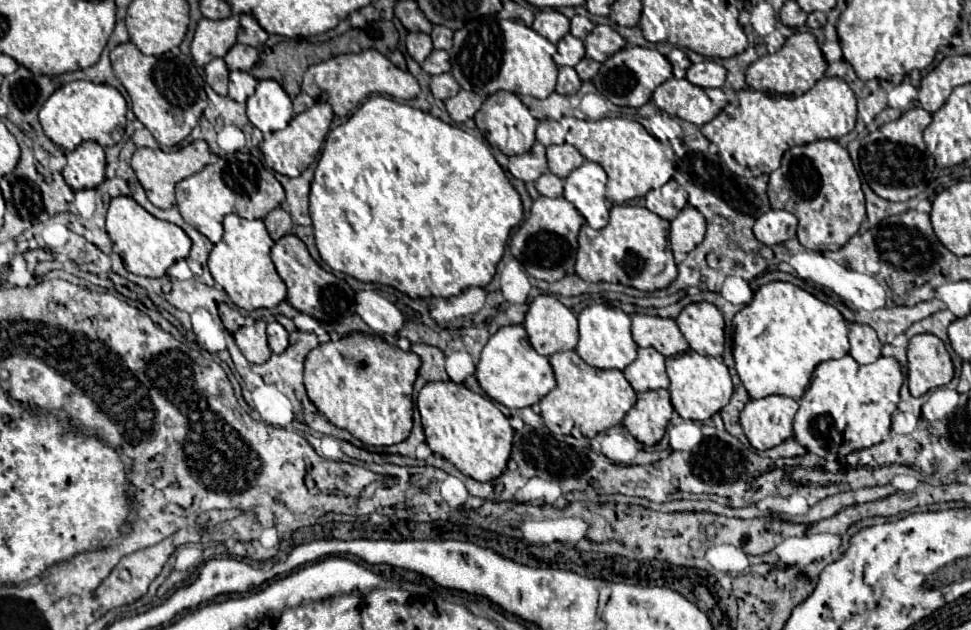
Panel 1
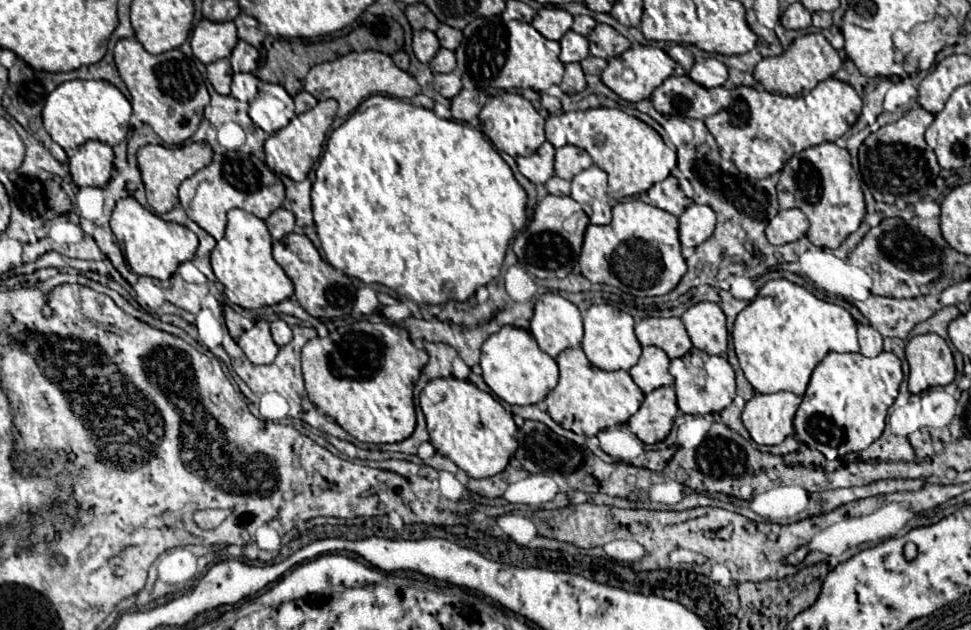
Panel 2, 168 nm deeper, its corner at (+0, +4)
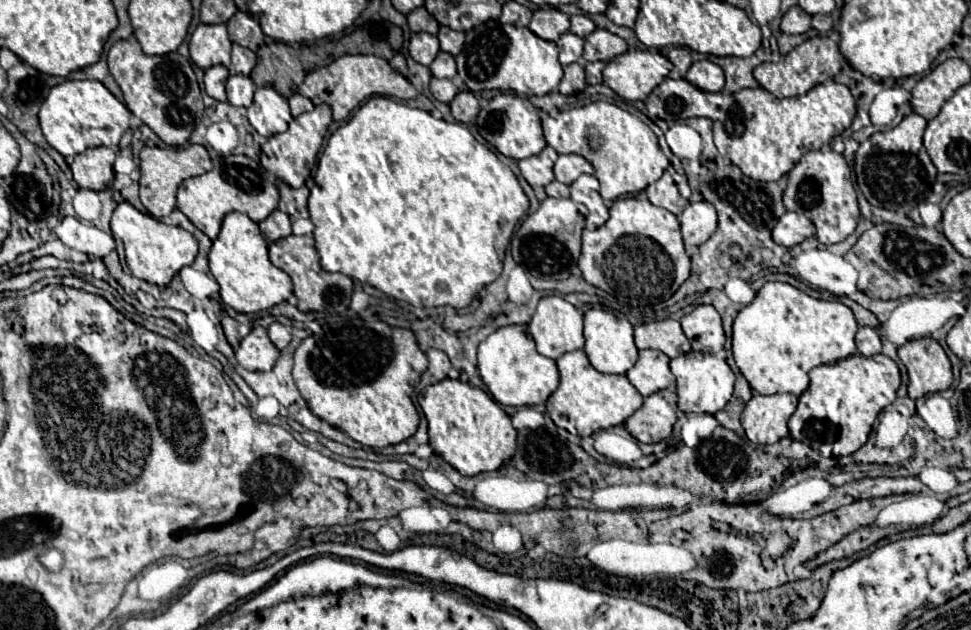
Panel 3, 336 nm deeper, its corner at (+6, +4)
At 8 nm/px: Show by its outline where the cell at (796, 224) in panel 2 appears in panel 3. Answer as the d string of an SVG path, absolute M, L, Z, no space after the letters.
M785 212L773 230L773 240L781 246L791 248L795 244L801 244L813 234L815 234L815 224L805 214Z

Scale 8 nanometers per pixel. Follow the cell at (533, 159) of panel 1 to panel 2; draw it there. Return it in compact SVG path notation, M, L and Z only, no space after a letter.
M545 142L531 156L517 156L515 162L525 178L529 178L535 184L545 184L553 176L553 156L555 148L549 142Z

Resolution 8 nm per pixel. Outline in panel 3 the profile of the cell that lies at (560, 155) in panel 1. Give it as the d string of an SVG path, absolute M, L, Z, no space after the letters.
M561 154L555 162L555 178L561 184L573 184L573 180L577 180L581 174L593 174L593 166L577 154Z

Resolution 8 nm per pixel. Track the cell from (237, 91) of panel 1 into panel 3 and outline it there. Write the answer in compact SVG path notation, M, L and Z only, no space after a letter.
M229 76L227 80L227 100L233 106L245 106L249 108L249 104L253 102L253 94L255 94L255 84L249 76Z

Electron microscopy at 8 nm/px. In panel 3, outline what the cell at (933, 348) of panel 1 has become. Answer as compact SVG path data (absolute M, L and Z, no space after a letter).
M933 338L909 340L899 348L899 358L909 374L909 396L921 398L925 394L943 392L953 384L951 362Z

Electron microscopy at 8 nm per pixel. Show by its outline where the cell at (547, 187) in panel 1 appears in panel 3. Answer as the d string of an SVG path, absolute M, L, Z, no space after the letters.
M553 180L549 186L545 186L545 192L547 192L547 196L553 196L553 198L569 198L569 188L557 180Z

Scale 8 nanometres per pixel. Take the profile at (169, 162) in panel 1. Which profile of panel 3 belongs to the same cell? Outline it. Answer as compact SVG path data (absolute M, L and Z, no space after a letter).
M191 144L187 148L169 148L169 150L147 146L141 150L139 158L141 158L141 164L139 164L141 166L141 202L153 218L163 218L173 212L177 186L185 178L201 176L213 168L207 150L199 144Z

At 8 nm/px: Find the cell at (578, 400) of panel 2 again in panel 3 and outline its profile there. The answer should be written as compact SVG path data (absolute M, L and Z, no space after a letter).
M583 350L567 352L557 358L561 384L557 392L547 400L547 414L551 420L573 435L591 436L595 430L625 424L625 420L643 404L643 396L627 380L625 374L601 374L597 372Z

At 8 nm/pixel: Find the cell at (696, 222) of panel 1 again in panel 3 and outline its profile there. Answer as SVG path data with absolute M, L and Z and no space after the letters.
M693 202L679 216L681 234L687 246L707 242L717 230L717 212L709 202Z

